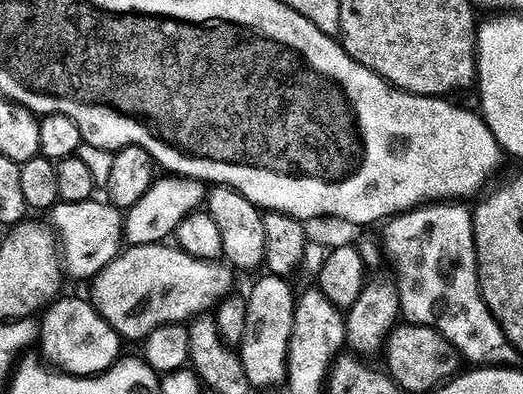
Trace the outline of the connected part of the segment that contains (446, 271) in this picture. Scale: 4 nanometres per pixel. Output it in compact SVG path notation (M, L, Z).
M432 203L430 205L422 206L422 209L411 209L408 213L400 213L398 217L392 217L382 226L383 233L381 232L381 244L384 251L386 260L391 263L395 268L395 274L393 274L393 280L396 289L399 290L399 308L402 316L406 318L410 324L424 325L427 329L437 331L446 339L449 344L455 349L455 352L459 354L460 358L464 362L470 363L473 359L485 359L485 347L489 343L489 339L493 335L497 335L495 331L499 326L497 319L489 311L489 307L483 302L483 292L479 286L479 264L475 258L475 218L470 208L466 209L466 204L459 203L455 209L455 225L450 225L451 221L447 216L451 213L451 205L447 203Z

